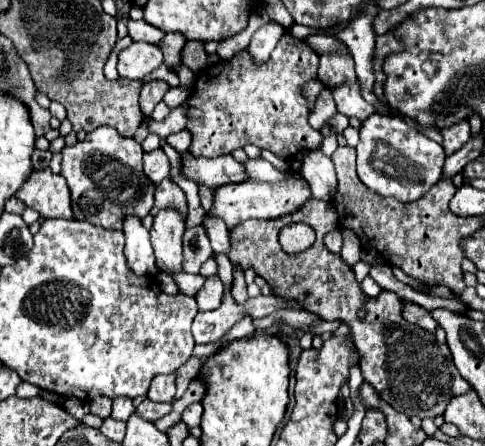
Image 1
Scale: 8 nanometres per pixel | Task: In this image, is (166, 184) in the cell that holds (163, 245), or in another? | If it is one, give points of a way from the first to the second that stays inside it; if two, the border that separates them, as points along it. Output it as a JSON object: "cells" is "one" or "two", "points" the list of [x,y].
{"cells":"two","points":[[154,218],[161,209],[174,207],[181,212],[185,219]]}

